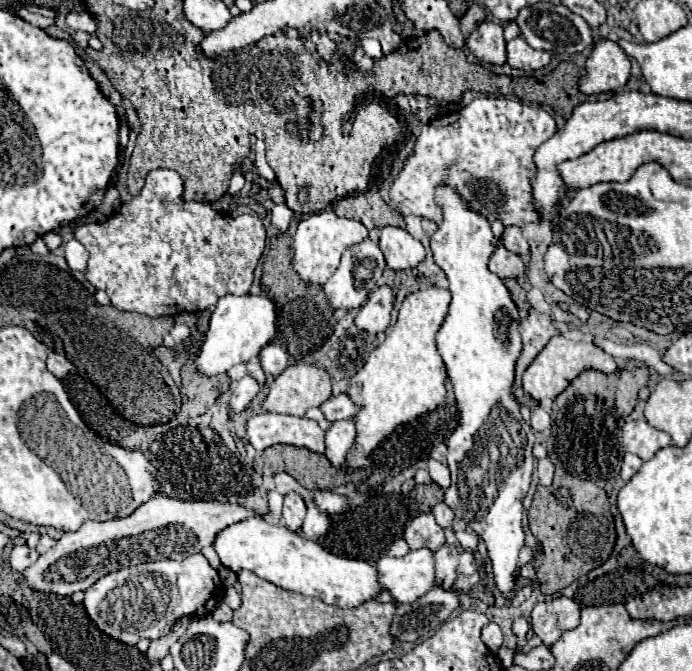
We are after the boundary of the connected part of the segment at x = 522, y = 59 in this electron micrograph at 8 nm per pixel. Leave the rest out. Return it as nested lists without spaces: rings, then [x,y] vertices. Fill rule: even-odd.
[[[516,37],[508,41],[508,61],[510,67],[514,69],[542,69],[550,63],[550,53],[548,51],[536,51],[532,49],[524,37]]]

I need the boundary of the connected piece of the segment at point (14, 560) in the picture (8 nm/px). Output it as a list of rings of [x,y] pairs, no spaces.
[[[28,545],[14,547],[12,553],[10,553],[10,565],[14,567],[16,571],[24,571],[24,567],[32,565],[36,559],[38,559],[38,553],[36,553],[34,549],[30,549]]]

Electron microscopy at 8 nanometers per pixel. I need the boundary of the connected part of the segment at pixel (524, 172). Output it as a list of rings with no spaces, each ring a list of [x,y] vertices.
[[[478,97],[470,105],[440,115],[422,127],[412,153],[390,185],[390,199],[404,217],[416,215],[440,223],[442,209],[434,193],[436,187],[448,185],[490,223],[498,219],[504,227],[524,227],[530,221],[540,221],[538,203],[532,197],[534,153],[554,133],[554,117],[540,107],[522,105],[516,99]]]

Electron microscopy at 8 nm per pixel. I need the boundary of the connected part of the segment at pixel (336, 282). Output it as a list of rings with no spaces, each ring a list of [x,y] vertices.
[[[366,239],[364,243],[358,243],[356,247],[350,247],[340,261],[340,267],[336,269],[336,273],[324,283],[324,293],[328,297],[328,303],[332,309],[344,309],[344,311],[352,311],[358,309],[366,303],[368,299],[368,291],[364,285],[376,285],[378,279],[382,277],[386,263],[384,263],[384,255],[378,249],[378,245],[372,239]]]

